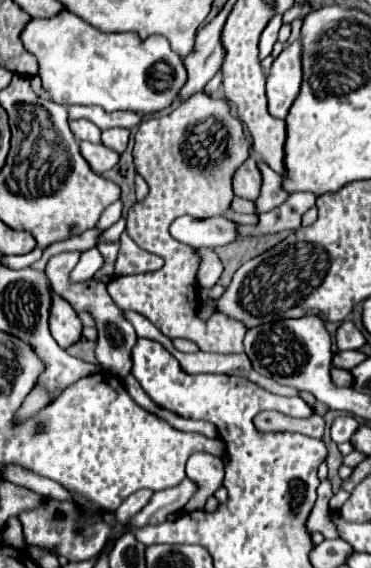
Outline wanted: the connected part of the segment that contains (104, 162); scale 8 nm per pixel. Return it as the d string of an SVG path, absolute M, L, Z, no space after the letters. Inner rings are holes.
M89 141L81 143L81 155L85 157L85 161L91 165L95 173L105 173L113 169L119 161L119 153L115 153L113 149L107 149L105 145L95 145Z

